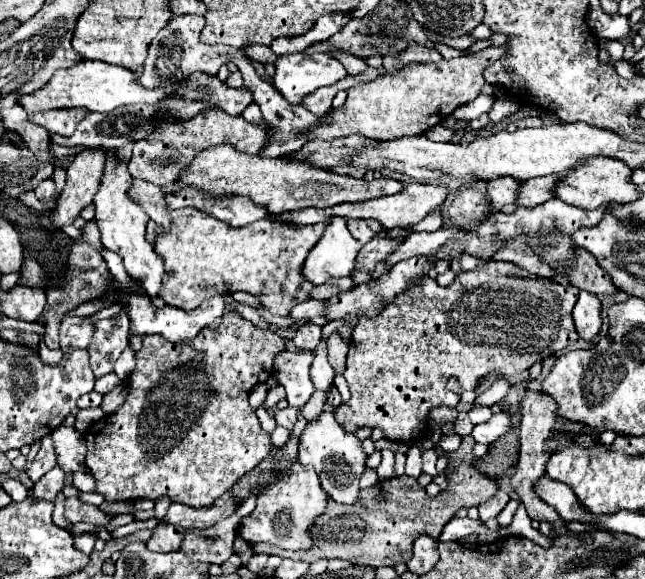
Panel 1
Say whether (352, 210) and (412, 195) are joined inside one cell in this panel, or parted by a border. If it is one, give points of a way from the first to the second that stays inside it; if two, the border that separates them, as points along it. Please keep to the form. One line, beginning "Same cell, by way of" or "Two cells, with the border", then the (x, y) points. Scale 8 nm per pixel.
Same cell, by way of (384, 213)

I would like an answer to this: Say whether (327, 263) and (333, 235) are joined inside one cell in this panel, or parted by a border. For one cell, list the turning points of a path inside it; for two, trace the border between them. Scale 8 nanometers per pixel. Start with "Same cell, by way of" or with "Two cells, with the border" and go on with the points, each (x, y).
Same cell, by way of (337, 247)

